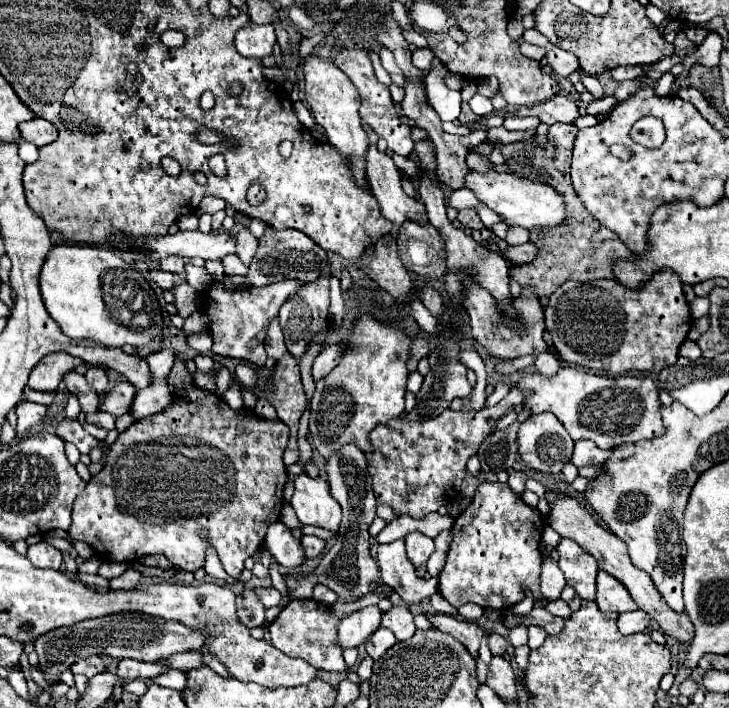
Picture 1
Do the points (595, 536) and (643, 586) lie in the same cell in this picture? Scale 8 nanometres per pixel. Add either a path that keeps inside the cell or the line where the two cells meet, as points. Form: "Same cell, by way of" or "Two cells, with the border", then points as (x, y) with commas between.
Same cell, by way of (634, 582)

